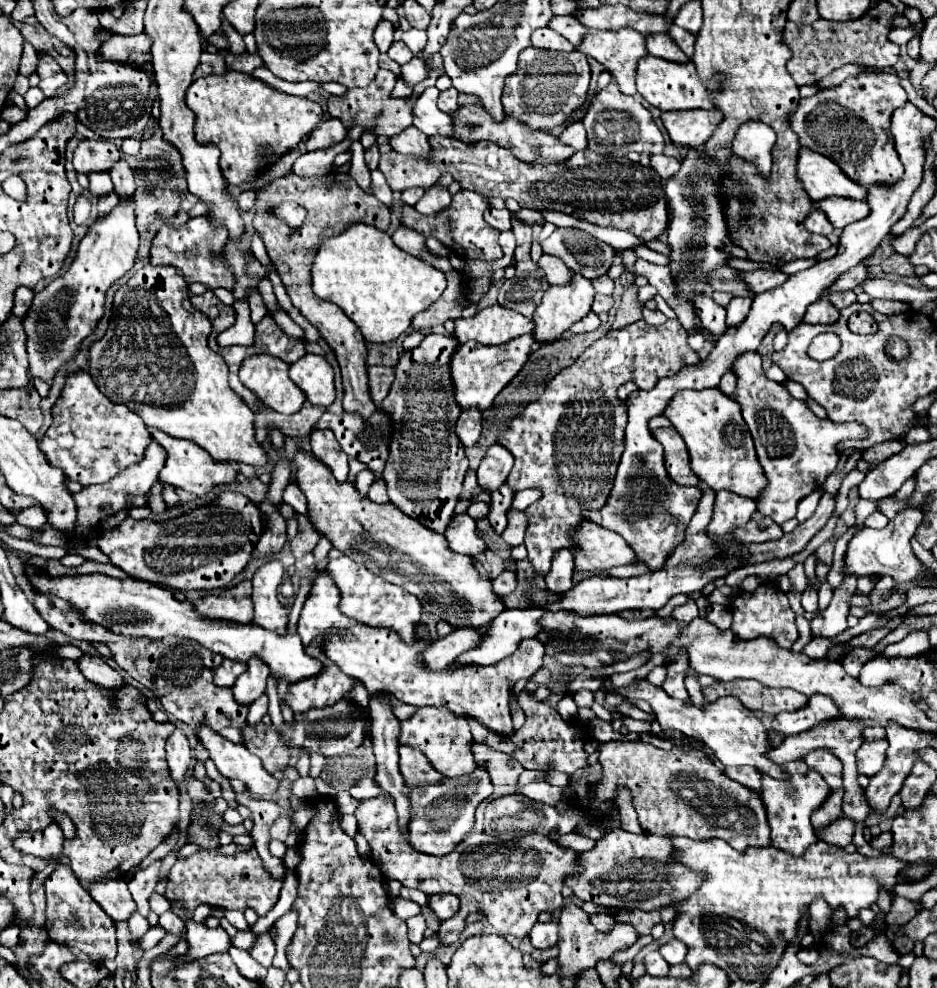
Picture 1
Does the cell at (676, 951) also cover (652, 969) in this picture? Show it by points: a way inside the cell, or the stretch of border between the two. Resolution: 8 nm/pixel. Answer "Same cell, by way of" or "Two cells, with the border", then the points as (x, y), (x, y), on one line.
Two cells, with the border (658, 949), (658, 951), (661, 953), (661, 956), (670, 964), (670, 966)

